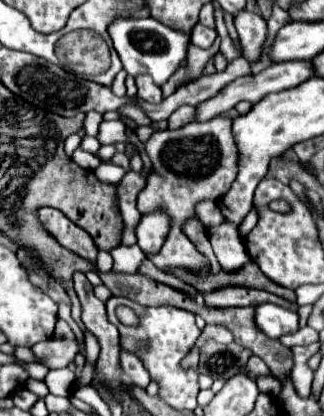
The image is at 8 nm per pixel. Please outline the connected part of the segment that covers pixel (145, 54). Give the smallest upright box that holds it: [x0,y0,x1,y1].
[109,18,189,86]

